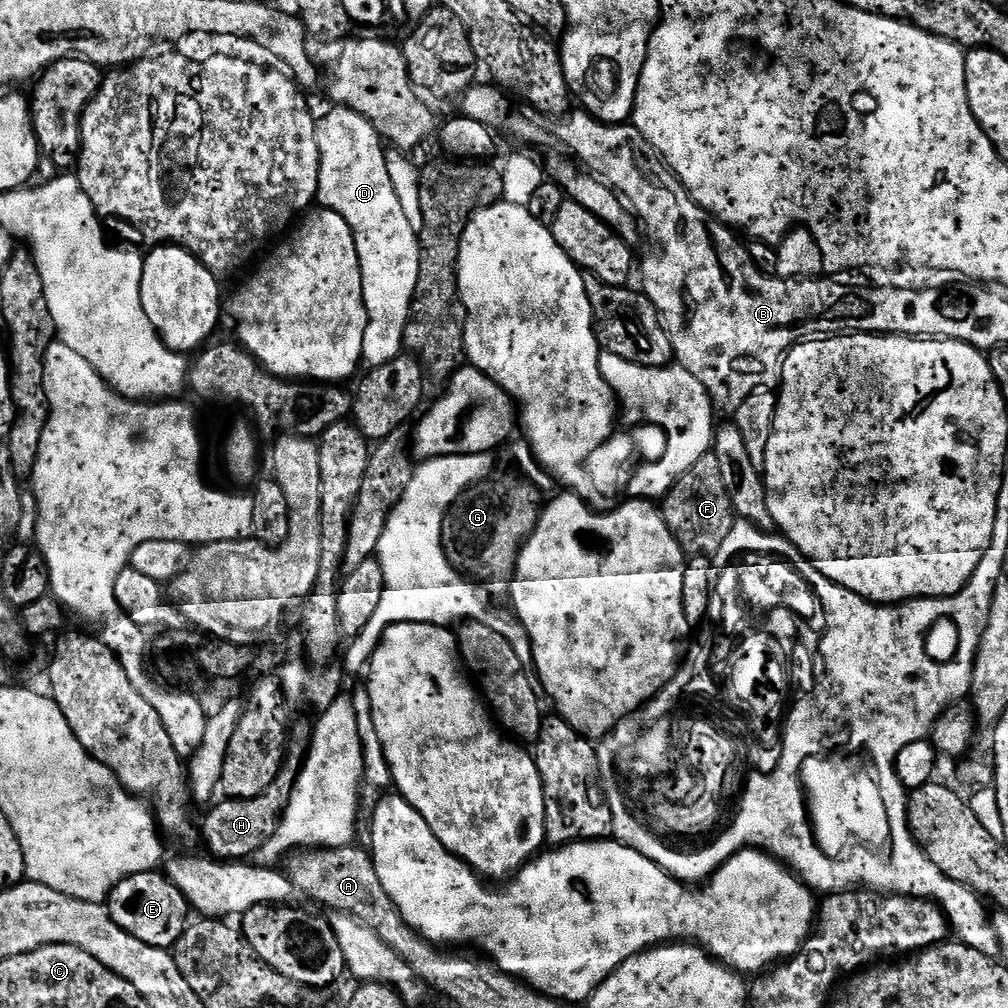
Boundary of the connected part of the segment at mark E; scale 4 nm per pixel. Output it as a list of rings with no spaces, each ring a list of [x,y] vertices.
[[[160,870],[139,872],[120,880],[108,896],[106,907],[114,922],[118,922],[126,934],[134,934],[138,942],[146,942],[155,948],[175,949],[190,920],[188,900],[182,890],[178,890],[178,886],[174,886],[174,882]]]

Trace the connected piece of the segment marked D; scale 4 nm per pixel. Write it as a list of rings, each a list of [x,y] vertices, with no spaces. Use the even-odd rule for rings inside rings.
[[[337,105],[330,110],[328,114],[321,115],[316,124],[315,138],[320,154],[316,198],[323,207],[342,214],[354,234],[354,242],[358,246],[358,262],[362,270],[362,294],[368,315],[366,338],[362,338],[363,363],[373,369],[386,366],[386,362],[405,351],[404,331],[412,313],[414,290],[418,286],[420,238],[406,219],[394,184],[390,182],[383,137],[377,134],[373,124],[364,115],[348,105]]]

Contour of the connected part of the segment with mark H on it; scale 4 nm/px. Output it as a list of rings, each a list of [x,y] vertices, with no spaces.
[[[300,724],[293,727],[290,732],[290,743],[286,749],[283,764],[280,765],[278,778],[262,794],[258,794],[253,800],[239,798],[224,798],[213,803],[207,809],[208,817],[202,820],[202,840],[209,848],[211,855],[217,860],[225,862],[244,862],[255,857],[260,847],[276,833],[280,820],[290,800],[290,794],[296,785],[296,779],[300,768],[304,764],[304,758],[308,755],[308,745],[312,743],[312,728],[309,725]]]

